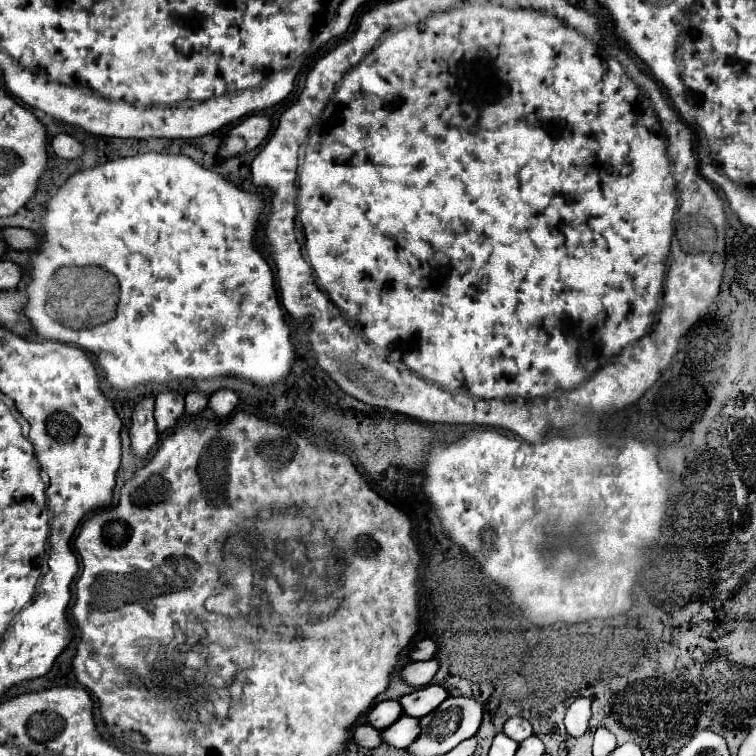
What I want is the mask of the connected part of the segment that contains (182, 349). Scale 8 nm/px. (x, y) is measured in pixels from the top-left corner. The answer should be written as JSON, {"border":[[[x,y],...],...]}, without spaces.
{"border":[[[147,152],[131,158],[119,158],[95,168],[73,174],[49,200],[47,214],[43,216],[43,248],[31,260],[31,284],[27,286],[29,304],[25,314],[31,318],[35,330],[45,340],[75,344],[83,350],[97,354],[109,384],[117,390],[131,390],[145,382],[169,382],[175,378],[215,378],[215,376],[241,376],[257,386],[283,382],[291,372],[295,348],[289,342],[289,326],[285,324],[283,310],[277,300],[273,272],[261,252],[255,248],[255,226],[263,208],[259,194],[249,194],[235,188],[223,176],[205,170],[187,156]]]}

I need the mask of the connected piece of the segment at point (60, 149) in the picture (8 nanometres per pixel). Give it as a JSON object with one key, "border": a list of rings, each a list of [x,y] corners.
{"border":[[[67,134],[55,136],[51,140],[51,148],[59,158],[65,158],[65,160],[75,160],[83,154],[83,146],[73,136],[67,136]]]}

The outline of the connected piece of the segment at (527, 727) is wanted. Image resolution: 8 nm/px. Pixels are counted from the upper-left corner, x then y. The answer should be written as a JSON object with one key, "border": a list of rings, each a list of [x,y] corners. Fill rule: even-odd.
{"border":[[[513,716],[513,718],[509,718],[509,720],[505,722],[503,732],[505,732],[509,738],[513,738],[515,742],[523,742],[525,738],[529,738],[529,736],[533,734],[533,728],[531,728],[531,724],[529,724],[525,718]]]}

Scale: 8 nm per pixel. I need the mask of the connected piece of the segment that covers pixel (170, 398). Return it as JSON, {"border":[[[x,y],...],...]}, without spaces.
{"border":[[[159,392],[155,396],[155,420],[157,420],[157,430],[163,432],[181,418],[185,412],[185,394],[183,392]]]}

